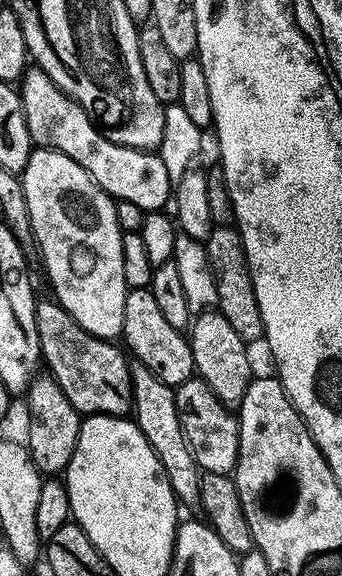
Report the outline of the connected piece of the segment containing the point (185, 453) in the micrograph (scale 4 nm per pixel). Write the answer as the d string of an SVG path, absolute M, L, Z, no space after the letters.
M132 360L131 366L131 386L133 387L133 417L137 422L145 439L151 444L151 450L161 459L161 463L167 472L169 483L173 487L176 498L184 506L194 506L199 499L199 479L201 470L199 464L195 462L195 456L191 454L191 447L187 443L187 436L183 433L181 419L177 411L177 399L175 389L172 386L161 383L145 363Z

